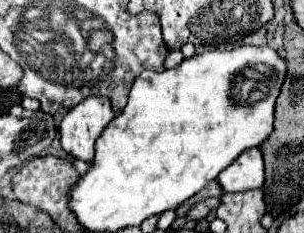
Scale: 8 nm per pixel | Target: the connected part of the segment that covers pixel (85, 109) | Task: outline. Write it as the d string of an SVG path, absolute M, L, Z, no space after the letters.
M91 95L75 105L59 125L63 151L91 163L95 141L113 117L111 103L103 95Z

